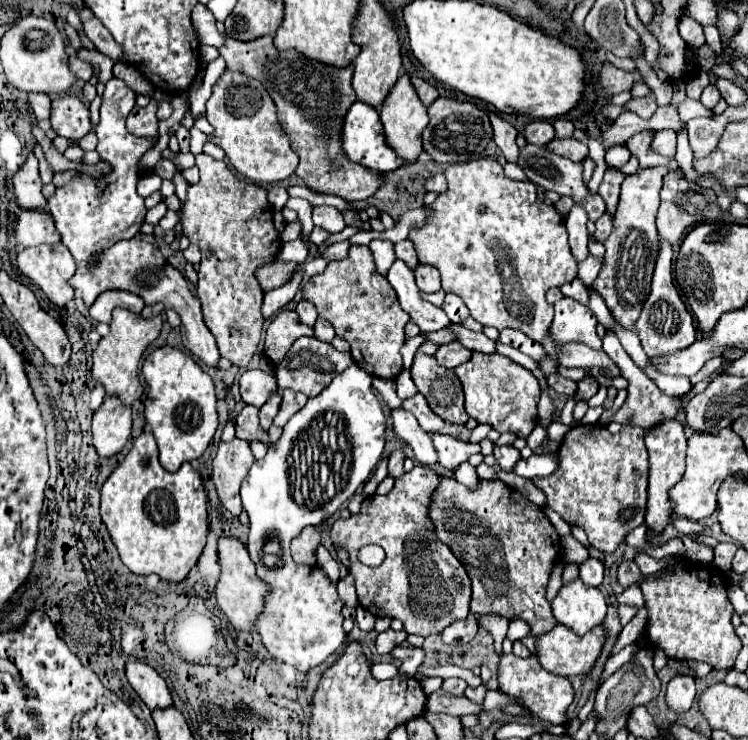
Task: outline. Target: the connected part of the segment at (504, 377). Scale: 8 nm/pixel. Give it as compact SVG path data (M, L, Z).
M472 354L472 358L464 366L454 368L454 374L460 378L464 388L466 414L474 418L478 424L488 424L498 432L514 432L518 438L526 438L536 428L536 406L540 398L540 386L532 372L528 372L520 364L500 354Z

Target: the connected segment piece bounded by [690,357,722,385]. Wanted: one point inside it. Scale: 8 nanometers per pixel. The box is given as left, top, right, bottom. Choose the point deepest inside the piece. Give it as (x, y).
(712, 365)

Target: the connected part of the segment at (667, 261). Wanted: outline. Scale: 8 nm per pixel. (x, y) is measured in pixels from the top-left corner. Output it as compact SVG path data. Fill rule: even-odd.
M658 238L658 240L660 240L660 246L658 246L658 258L656 258L656 268L654 268L654 276L652 276L652 290L650 290L650 296L644 302L642 314L636 322L638 338L640 338L642 348L648 354L648 358L658 358L658 356L666 356L676 350L684 350L696 340L696 330L692 326L692 314L684 306L684 302L672 282L672 246L664 238Z

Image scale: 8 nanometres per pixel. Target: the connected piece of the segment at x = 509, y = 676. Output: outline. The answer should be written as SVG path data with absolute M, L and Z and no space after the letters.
M502 654L498 664L498 686L500 692L516 700L518 706L524 706L532 718L546 720L550 724L566 724L566 710L574 700L572 684L568 678L544 670L536 656L520 658L514 654Z

